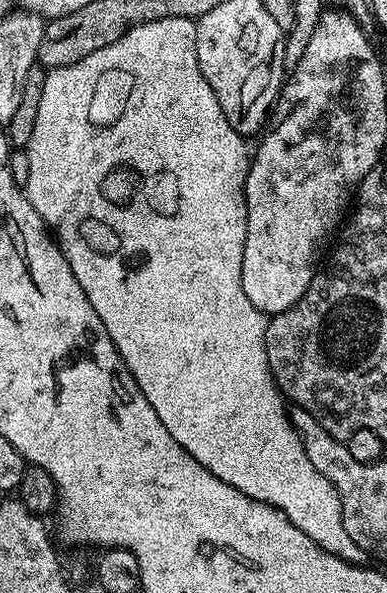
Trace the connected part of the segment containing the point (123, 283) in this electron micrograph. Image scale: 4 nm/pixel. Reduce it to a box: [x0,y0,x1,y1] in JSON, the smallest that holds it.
[25,16,369,564]

